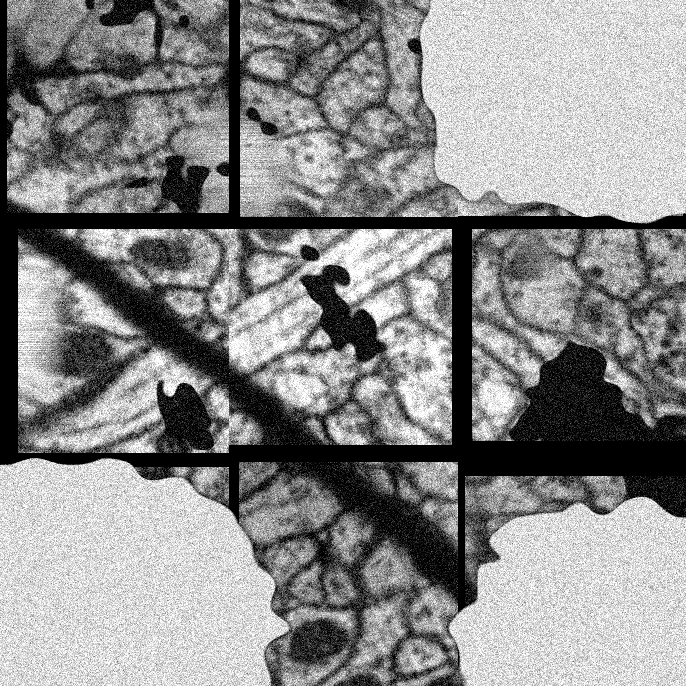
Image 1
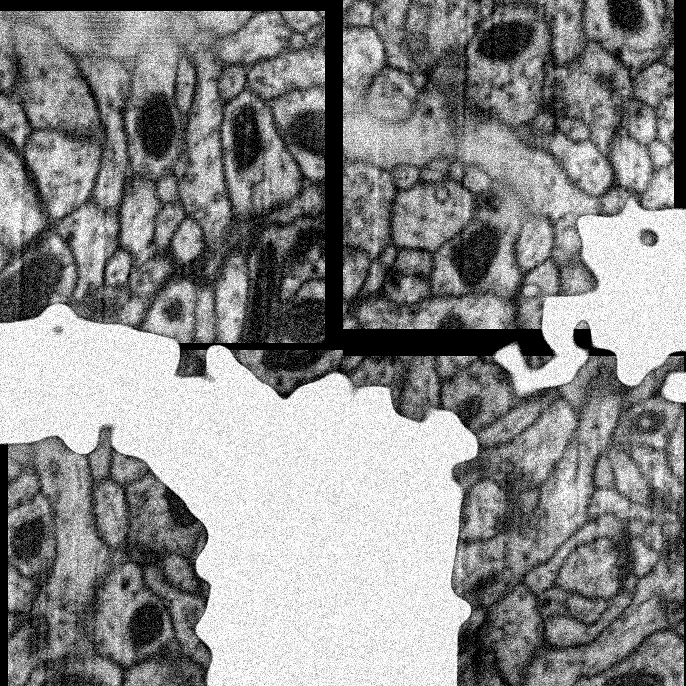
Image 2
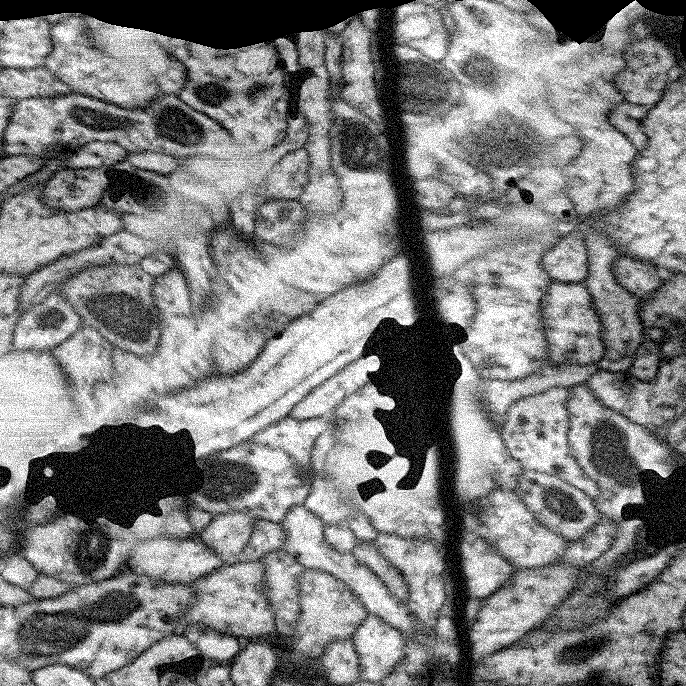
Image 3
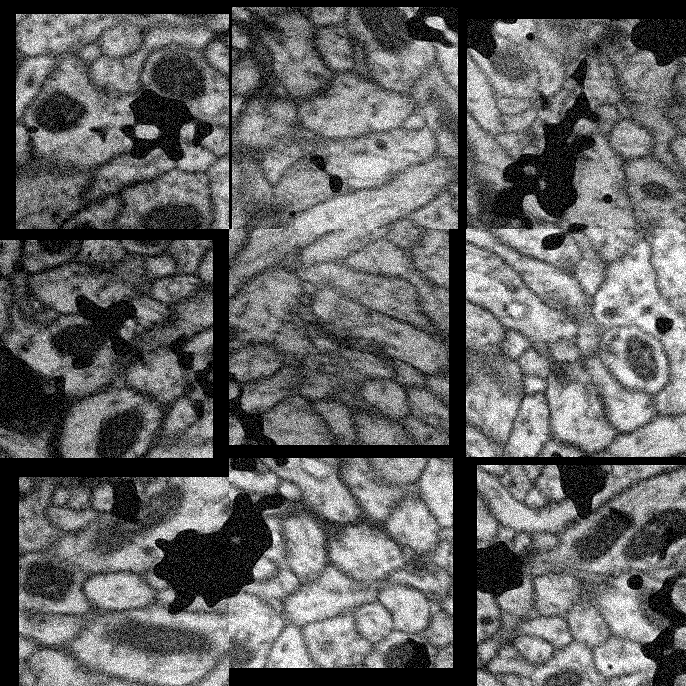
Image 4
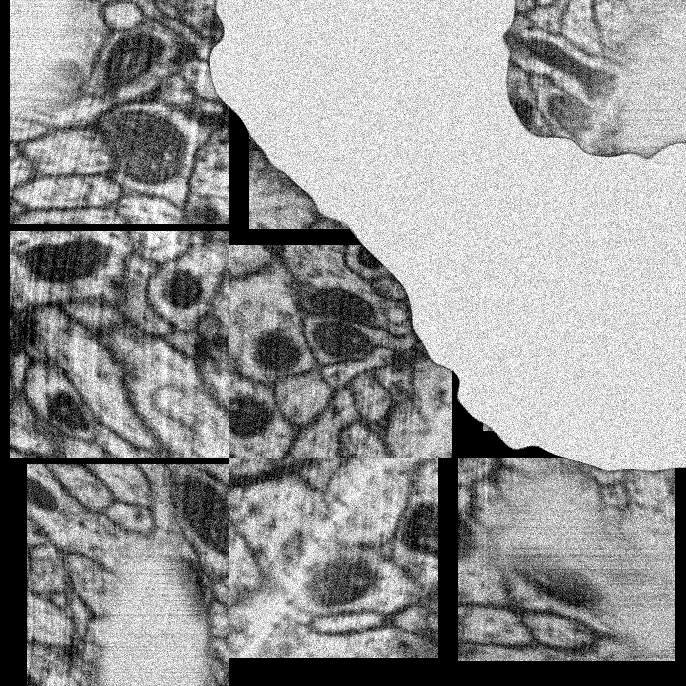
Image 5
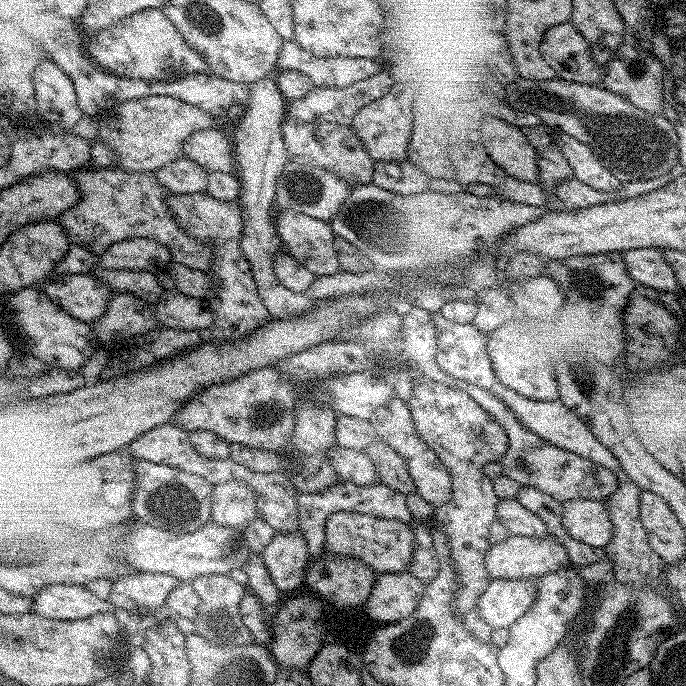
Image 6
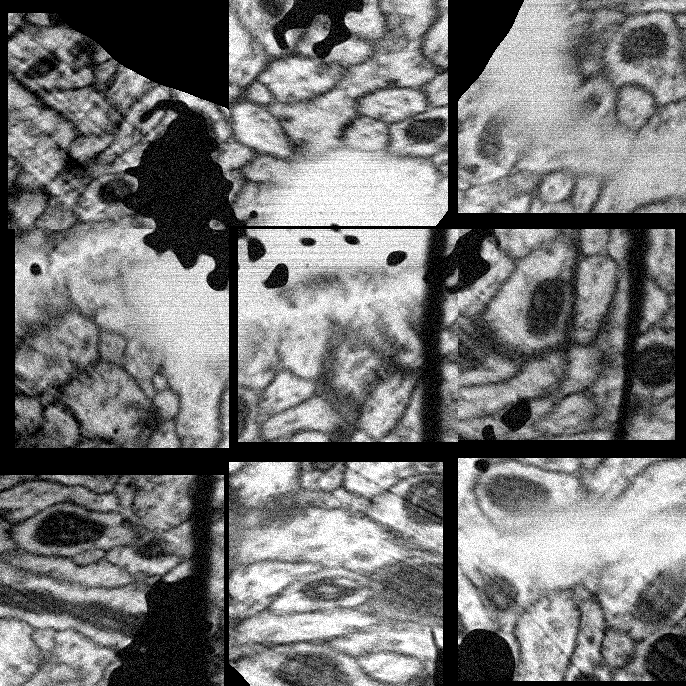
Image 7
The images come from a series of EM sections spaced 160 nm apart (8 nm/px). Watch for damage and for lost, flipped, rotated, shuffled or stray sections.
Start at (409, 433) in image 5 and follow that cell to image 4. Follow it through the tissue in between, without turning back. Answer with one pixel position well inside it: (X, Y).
(255, 362)

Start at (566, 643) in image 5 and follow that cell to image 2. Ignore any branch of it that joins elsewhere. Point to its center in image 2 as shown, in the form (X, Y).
(536, 239)

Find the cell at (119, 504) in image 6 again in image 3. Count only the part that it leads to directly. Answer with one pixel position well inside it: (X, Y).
(86, 546)

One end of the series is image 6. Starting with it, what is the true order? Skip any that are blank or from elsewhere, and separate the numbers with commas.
6, 1, 3, 4, 7, 2, 5

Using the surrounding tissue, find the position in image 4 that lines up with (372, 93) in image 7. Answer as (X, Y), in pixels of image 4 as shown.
(413, 597)

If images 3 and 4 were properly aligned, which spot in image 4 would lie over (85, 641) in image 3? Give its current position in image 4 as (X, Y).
(134, 547)

